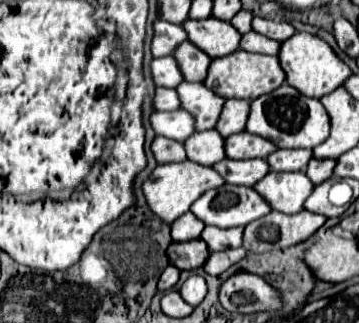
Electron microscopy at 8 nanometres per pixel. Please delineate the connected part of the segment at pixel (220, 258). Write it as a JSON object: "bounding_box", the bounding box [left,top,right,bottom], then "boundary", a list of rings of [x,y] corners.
{"bounding_box":[203,248,245,276],"boundary":[[[243,248],[237,250],[221,250],[221,252],[211,252],[209,258],[203,264],[203,270],[211,276],[219,276],[221,272],[225,272],[229,266],[233,266],[235,262],[239,262],[239,258],[245,256]]]}

